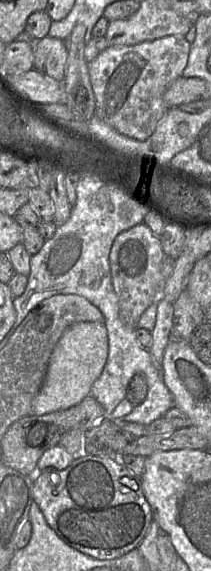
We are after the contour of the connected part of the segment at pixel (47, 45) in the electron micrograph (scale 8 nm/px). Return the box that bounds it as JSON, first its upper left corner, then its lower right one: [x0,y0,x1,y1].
[33,36,68,82]

